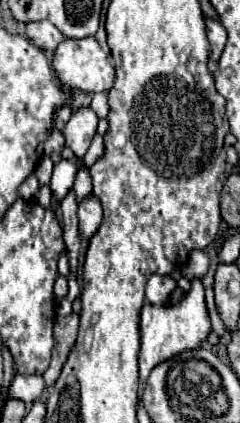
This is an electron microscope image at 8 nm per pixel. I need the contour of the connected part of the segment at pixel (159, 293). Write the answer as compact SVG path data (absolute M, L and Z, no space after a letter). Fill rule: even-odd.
M152 275L146 285L146 299L154 305L162 305L164 299L176 289L176 281L170 275Z

